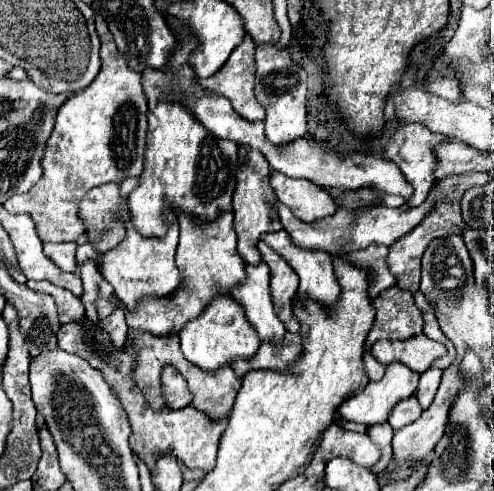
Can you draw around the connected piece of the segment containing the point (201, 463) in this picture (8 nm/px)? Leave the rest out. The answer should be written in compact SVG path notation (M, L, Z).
M86 316L78 322L70 322L70 324L62 324L60 334L58 334L58 348L68 350L80 358L86 358L90 362L90 366L94 366L96 370L102 372L104 380L110 384L110 388L114 390L114 394L120 398L128 420L130 420L130 446L132 450L146 462L146 466L156 472L156 460L158 454L168 454L172 448L198 448L198 468L204 472L210 472L216 464L216 452L218 452L218 442L220 436L226 428L226 418L224 422L212 422L206 414L200 414L196 408L186 406L184 410L162 410L162 412L154 412L140 388L136 386L134 378L132 378L132 370L134 370L134 362L138 356L138 344L136 340L130 342L130 346L124 348L116 348L108 336L106 330L102 330L98 324L90 322Z

